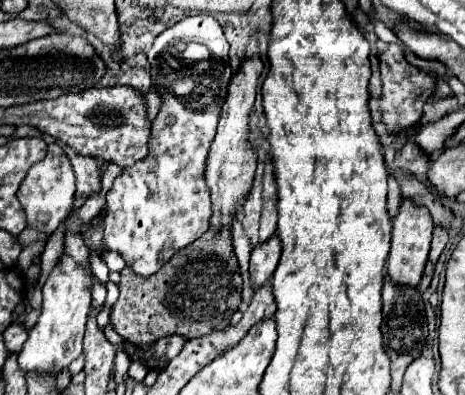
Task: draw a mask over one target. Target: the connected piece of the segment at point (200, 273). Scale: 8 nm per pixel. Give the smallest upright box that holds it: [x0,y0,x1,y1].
[110,227,242,355]

